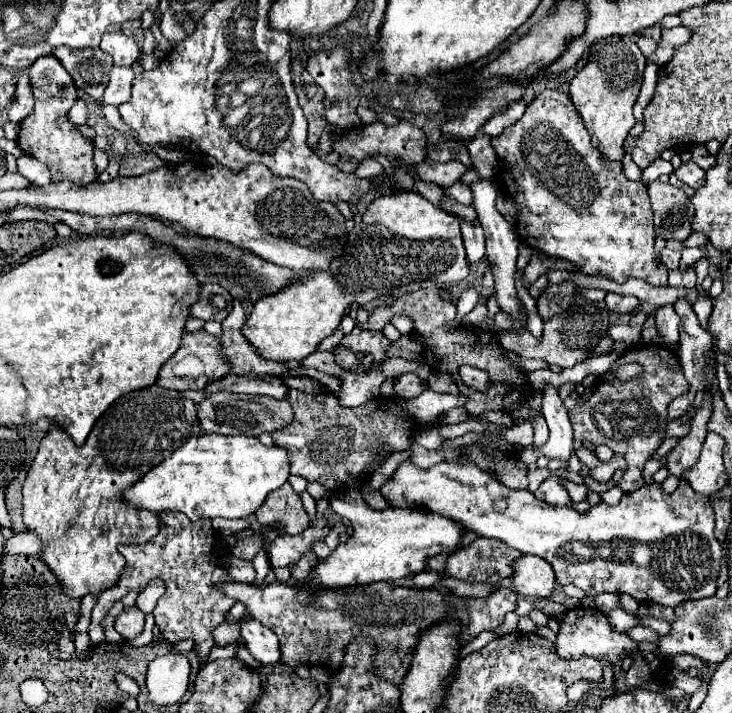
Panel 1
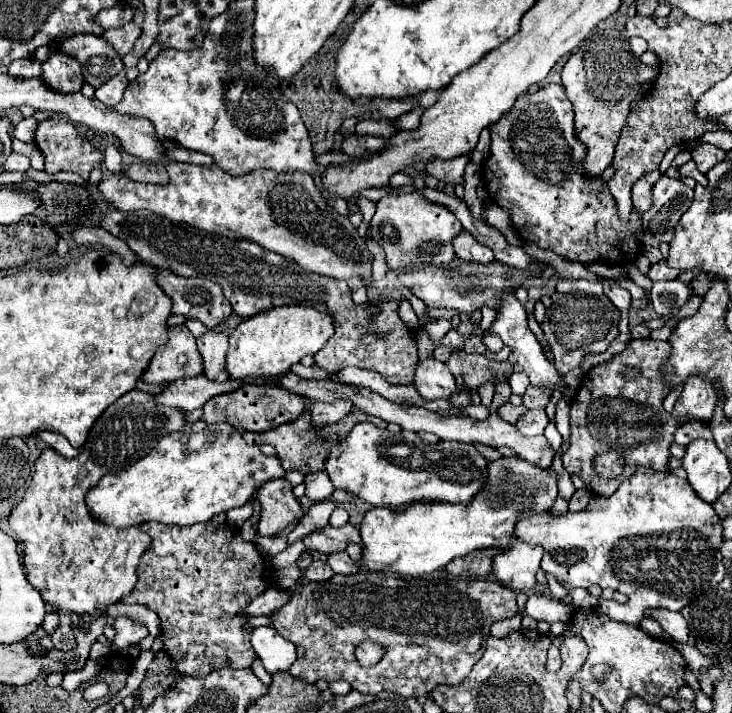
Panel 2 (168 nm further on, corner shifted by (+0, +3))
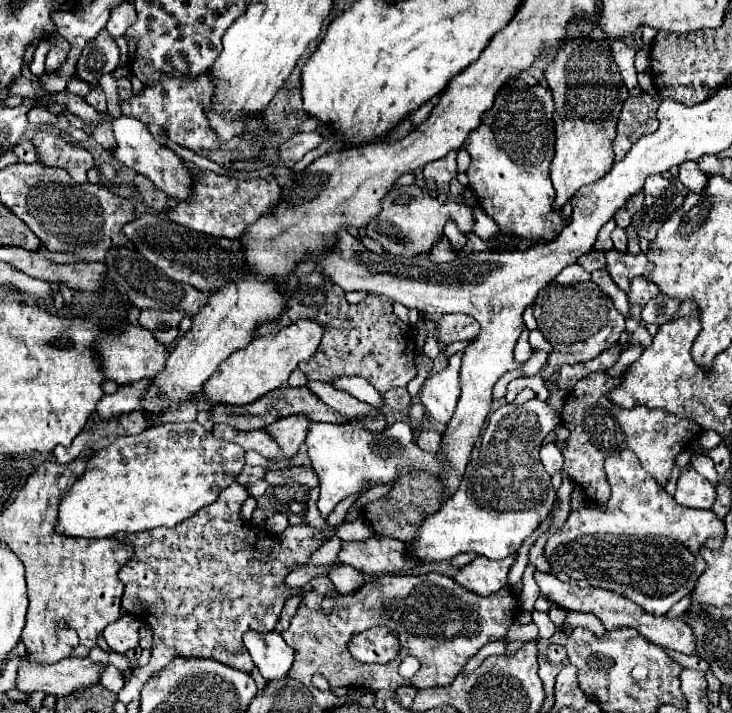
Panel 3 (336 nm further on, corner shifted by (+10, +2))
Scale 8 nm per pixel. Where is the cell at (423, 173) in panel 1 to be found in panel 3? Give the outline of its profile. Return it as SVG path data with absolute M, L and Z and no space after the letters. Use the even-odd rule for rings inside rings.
M448 153L446 157L432 161L422 169L422 175L426 179L434 179L440 193L450 191L448 187L450 187L450 181L456 177L456 173L458 173L456 171L456 153Z

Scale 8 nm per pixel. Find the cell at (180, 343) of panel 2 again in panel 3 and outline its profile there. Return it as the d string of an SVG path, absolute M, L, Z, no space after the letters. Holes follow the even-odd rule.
M126 325L126 329L120 335L100 337L96 349L102 353L102 361L106 361L104 375L120 385L130 385L140 379L154 379L158 373L164 371L168 359L166 345L158 343L154 333L140 325Z

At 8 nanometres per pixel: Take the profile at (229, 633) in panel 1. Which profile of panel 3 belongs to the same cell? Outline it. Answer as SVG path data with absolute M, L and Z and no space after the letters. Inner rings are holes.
M324 565L324 567L302 567L302 569L298 569L298 571L292 571L290 575L286 575L286 585L288 587L306 587L308 585L308 581L312 579L312 577L316 577L316 573L322 573L322 575L326 575L326 569L328 569L328 565Z

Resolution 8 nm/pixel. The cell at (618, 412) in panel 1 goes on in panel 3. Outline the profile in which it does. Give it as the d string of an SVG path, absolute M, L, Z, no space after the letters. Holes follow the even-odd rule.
M604 369L594 371L580 379L572 391L568 391L562 409L562 425L570 431L570 437L562 447L564 471L568 471L570 479L586 493L588 499L600 505L606 503L610 497L608 477L604 473L604 461L610 455L626 449L632 451L640 459L642 467L660 485L666 485L676 455L700 435L700 425L688 417L678 417L664 409L648 409L644 405L624 409L612 403L608 395L620 385L622 375L608 375L608 371Z

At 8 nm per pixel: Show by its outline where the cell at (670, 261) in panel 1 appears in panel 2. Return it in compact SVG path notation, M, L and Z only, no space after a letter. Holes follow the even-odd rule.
M662 260L648 270L648 278L650 280L674 280L674 278L678 278L678 272L674 268L670 268L666 264L666 260Z

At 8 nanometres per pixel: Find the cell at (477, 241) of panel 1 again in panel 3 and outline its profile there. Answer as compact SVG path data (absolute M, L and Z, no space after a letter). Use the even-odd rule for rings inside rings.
M442 237L430 251L430 261L434 263L446 263L446 261L454 261L460 255L458 249L452 249L450 241L446 237Z

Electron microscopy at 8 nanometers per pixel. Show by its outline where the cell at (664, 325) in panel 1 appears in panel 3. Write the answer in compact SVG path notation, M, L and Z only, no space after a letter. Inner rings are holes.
M628 345L628 347L622 351L620 359L614 363L614 367L608 369L608 373L610 373L610 375L618 375L620 371L624 371L624 367L630 367L630 365L634 363L634 359L638 359L638 355L640 355L642 351L644 351L644 347L640 347L640 345Z

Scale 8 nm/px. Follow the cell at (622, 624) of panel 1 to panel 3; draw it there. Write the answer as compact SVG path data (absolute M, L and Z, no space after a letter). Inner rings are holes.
M664 647L664 651L674 659L674 661L678 661L682 667L690 667L690 669L698 669L698 671L706 671L710 665L706 663L706 661L702 661L698 655L684 655L684 653L674 653L674 649L666 649Z

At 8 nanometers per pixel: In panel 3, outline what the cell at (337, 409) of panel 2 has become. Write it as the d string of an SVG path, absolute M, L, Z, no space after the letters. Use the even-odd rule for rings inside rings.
M290 415L284 417L282 421L276 421L274 425L268 425L266 431L270 431L272 437L282 445L282 451L286 451L288 455L296 455L298 447L304 443L308 435L308 425L310 425L308 417Z

